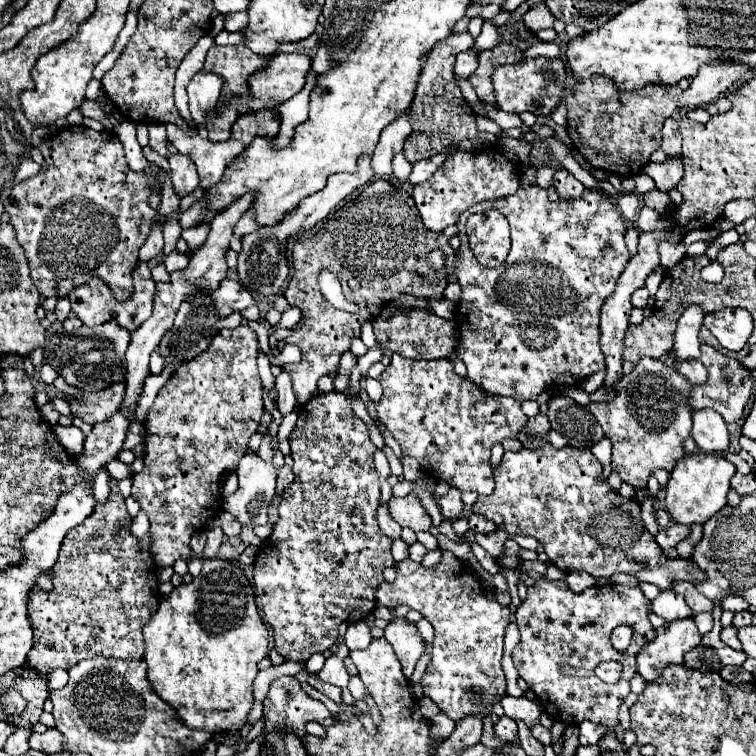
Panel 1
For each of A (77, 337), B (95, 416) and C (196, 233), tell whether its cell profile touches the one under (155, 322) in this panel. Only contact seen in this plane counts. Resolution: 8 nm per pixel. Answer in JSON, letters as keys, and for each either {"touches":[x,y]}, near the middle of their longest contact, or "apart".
{"A":{"touches":[124,357]},"B":{"touches":[124,395]},"C":{"touches":[204,241]}}

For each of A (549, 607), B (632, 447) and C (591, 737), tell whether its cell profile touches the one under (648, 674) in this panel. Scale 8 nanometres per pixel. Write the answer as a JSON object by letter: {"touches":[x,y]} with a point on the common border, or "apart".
{"A":{"touches":[642,649]},"B":"apart","C":"apart"}

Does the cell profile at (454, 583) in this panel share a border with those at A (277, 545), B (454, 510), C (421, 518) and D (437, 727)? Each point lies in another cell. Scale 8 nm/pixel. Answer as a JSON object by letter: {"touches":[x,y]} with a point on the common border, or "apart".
{"A":{"touches":[376,591]},"B":"apart","C":"apart","D":{"touches":[448,716]}}

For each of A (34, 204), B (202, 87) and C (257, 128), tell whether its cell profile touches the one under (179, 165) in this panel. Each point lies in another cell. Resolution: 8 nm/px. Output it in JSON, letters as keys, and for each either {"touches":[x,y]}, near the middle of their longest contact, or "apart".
{"A":{"touches":[174,187]},"B":"apart","C":"apart"}

